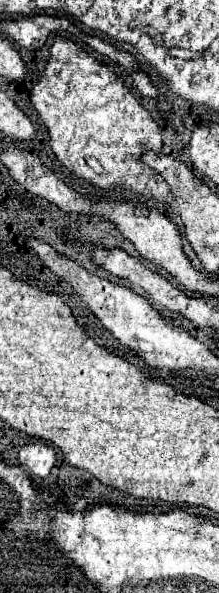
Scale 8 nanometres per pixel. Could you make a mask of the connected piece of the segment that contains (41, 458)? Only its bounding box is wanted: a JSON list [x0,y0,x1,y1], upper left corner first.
[18,444,56,478]

